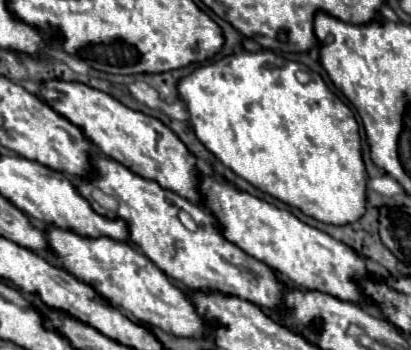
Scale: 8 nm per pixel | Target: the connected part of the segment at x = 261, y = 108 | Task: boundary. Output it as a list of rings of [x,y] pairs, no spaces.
[[[237,50],[219,62],[203,64],[193,74],[181,78],[177,90],[181,100],[187,104],[199,142],[215,154],[223,166],[231,168],[261,192],[299,208],[303,214],[319,222],[339,226],[349,224],[365,212],[367,174],[361,158],[359,124],[349,106],[345,106],[335,92],[327,88],[323,78],[315,72],[315,78],[310,80],[306,70],[303,64],[277,56],[271,50]]]

